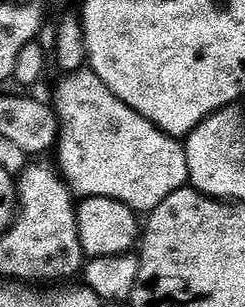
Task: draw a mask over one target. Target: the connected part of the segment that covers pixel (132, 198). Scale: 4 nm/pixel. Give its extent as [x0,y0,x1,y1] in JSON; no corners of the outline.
[53,69,189,213]

